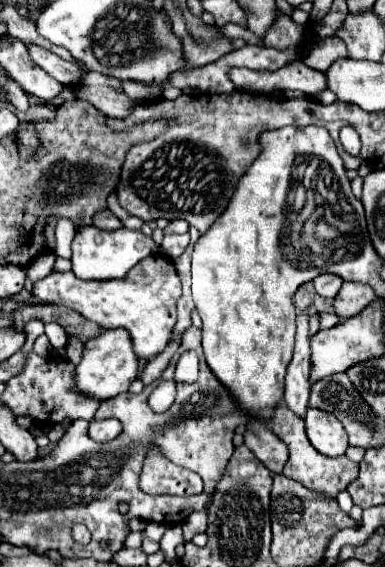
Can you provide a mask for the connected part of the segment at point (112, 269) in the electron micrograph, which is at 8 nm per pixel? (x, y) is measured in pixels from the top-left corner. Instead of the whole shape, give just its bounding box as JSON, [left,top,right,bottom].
[72,227,158,281]

